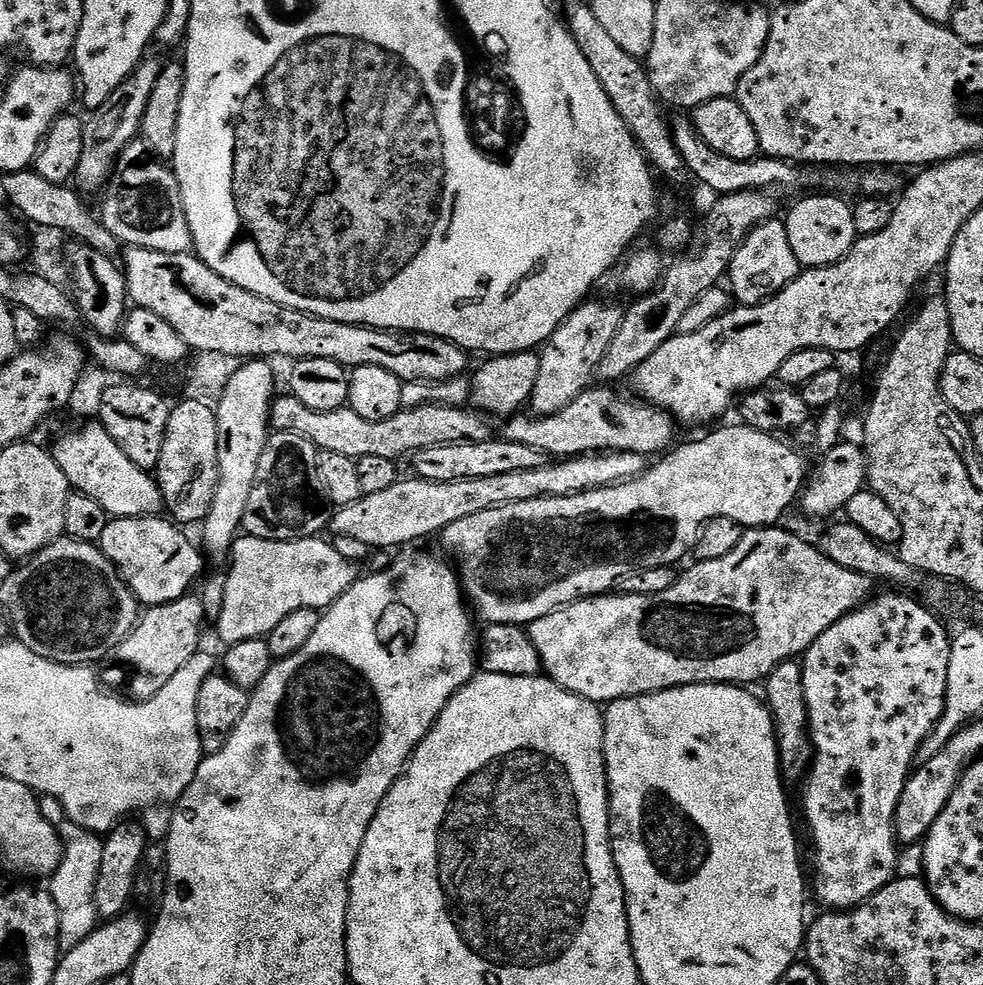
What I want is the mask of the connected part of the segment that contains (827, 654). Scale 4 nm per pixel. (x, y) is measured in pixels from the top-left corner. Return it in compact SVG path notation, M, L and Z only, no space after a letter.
M878 596L834 622L802 657L808 729L815 752L812 768L802 784L804 824L812 839L816 896L828 910L847 910L865 904L897 875L898 798L902 798L919 747L942 718L946 698L951 643L950 632L940 625L941 617L919 599Z

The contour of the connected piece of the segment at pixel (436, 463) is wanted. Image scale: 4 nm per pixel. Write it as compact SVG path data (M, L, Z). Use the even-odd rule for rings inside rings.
M503 438L486 442L458 442L450 446L430 446L430 450L412 453L410 463L417 477L430 482L458 482L466 478L495 478L497 474L514 474L514 470L538 470L550 463L540 448L522 446Z

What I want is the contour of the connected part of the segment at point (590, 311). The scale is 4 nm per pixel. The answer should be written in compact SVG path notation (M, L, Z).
M585 302L578 307L554 330L548 343L539 349L540 365L538 366L538 382L534 382L534 394L530 408L537 416L558 414L558 410L566 410L578 394L593 383L600 371L600 363L610 350L610 342L614 342L614 334L618 334L618 326L624 320L624 312L616 309L612 302L592 304Z

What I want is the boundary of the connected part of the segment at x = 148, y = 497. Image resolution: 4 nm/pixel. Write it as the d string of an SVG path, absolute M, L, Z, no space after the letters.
M99 422L84 424L81 428L76 428L73 432L68 432L65 436L60 436L56 440L56 445L50 448L54 462L58 462L62 474L66 474L69 489L86 494L86 498L94 498L102 510L108 512L109 517L121 520L122 518L138 518L139 516L158 516L165 511L164 499L160 493L160 486L149 473L142 471L122 450L118 450L118 442L106 434L106 430Z

